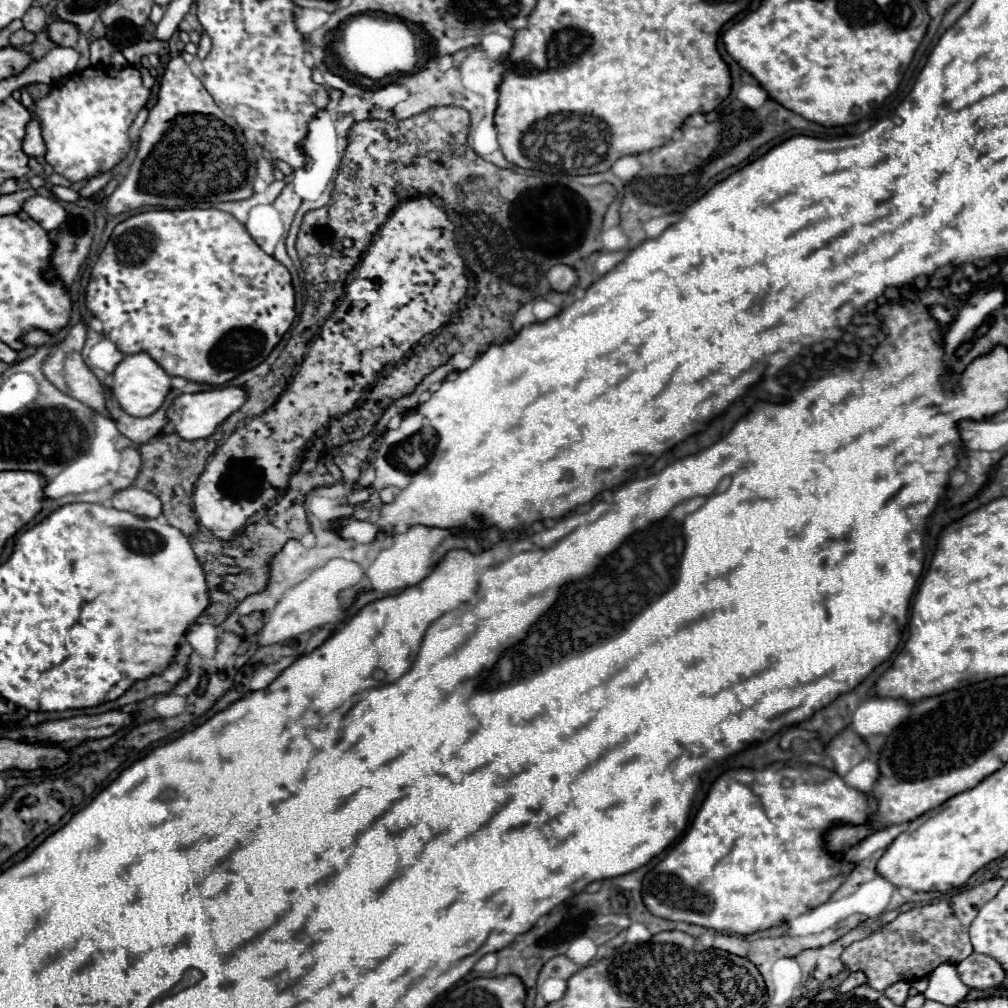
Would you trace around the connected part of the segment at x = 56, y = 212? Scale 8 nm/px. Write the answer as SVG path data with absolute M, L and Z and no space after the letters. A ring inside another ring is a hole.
M34 196L24 204L24 212L36 220L44 230L56 230L62 220L66 220L66 210L62 208L60 200L46 198L46 196Z

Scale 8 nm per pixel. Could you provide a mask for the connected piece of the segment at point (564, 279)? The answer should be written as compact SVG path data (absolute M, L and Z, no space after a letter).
M566 264L552 266L546 276L548 276L548 282L550 282L552 290L558 290L558 292L568 292L578 282L576 270L566 266Z

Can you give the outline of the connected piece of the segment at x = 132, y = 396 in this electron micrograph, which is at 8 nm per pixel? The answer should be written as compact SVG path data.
M146 352L124 356L124 360L112 372L112 394L120 402L122 410L128 412L130 416L154 414L162 406L168 390L170 390L170 376Z

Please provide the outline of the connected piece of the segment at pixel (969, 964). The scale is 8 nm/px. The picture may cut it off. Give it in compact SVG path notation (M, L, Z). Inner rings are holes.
M972 952L968 958L958 962L958 974L960 974L960 980L970 990L996 988L1002 984L1006 976L1002 966L994 958L986 954L976 954L976 952Z

